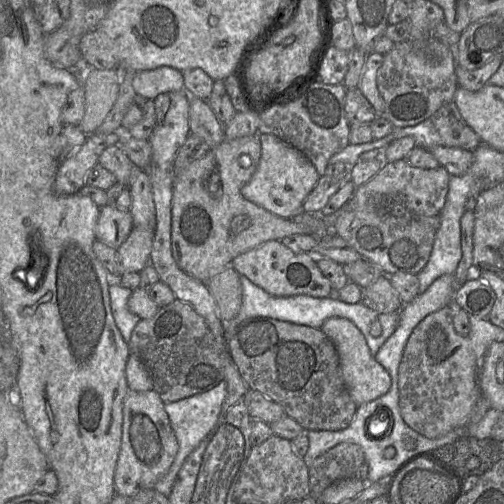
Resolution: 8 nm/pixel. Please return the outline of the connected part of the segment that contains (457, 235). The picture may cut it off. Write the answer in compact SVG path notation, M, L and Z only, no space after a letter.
M466 172L459 176L450 176L446 202L439 214L440 227L436 233L429 260L425 267L417 274L419 294L425 292L440 276L455 273L462 258L460 221L466 211L466 203L469 198L475 198L483 189L492 186L494 185L485 185L485 177L474 176L472 172Z

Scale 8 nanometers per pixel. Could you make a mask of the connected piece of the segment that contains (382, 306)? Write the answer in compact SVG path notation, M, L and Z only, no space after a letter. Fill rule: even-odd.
M382 275L371 285L362 288L361 292L361 303L379 313L399 311L404 305L387 275Z

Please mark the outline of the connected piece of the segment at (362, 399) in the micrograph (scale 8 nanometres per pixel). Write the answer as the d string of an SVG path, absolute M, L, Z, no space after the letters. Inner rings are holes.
M332 317L325 321L321 329L338 352L343 380L357 406L373 401L388 392L391 387L389 373L371 354L365 336L352 321Z

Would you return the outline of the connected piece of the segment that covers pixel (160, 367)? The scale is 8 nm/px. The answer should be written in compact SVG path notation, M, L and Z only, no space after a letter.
M177 298L169 305L160 307L152 318L140 320L132 331L128 345L130 353L146 367L153 381L153 390L165 404L207 392L224 380L227 356L225 338L216 338L194 308Z

